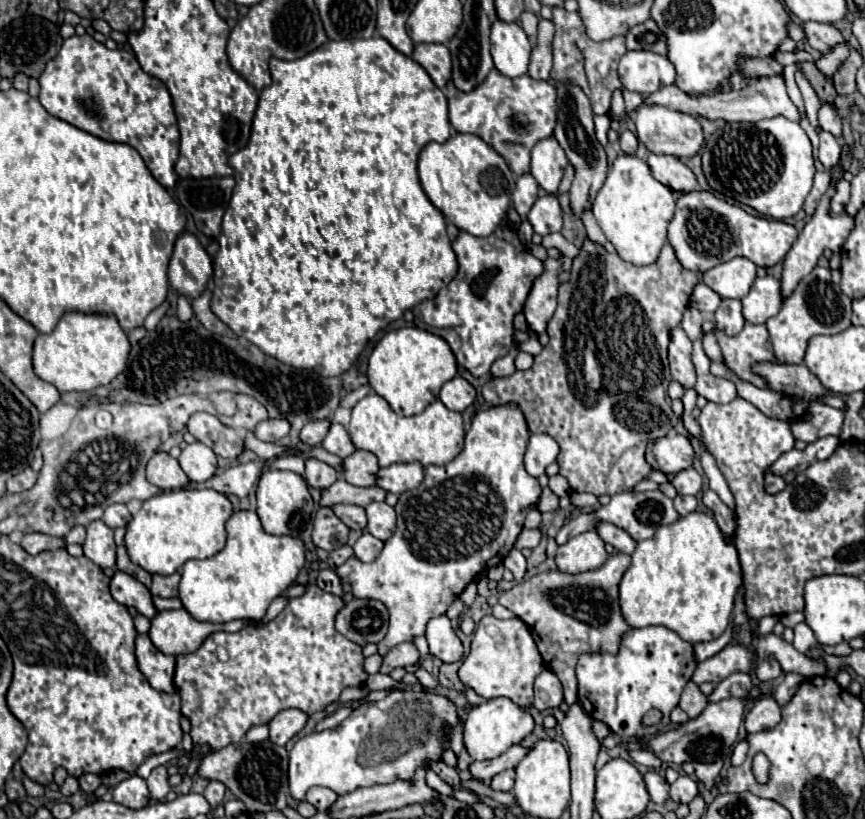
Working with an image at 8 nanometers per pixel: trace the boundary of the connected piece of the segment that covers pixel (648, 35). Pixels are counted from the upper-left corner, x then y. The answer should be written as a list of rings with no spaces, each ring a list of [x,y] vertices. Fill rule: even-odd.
[[[648,18],[640,26],[634,26],[632,30],[628,30],[626,46],[628,46],[628,50],[650,50],[650,52],[656,52],[662,56],[668,54],[666,36],[652,18]]]

